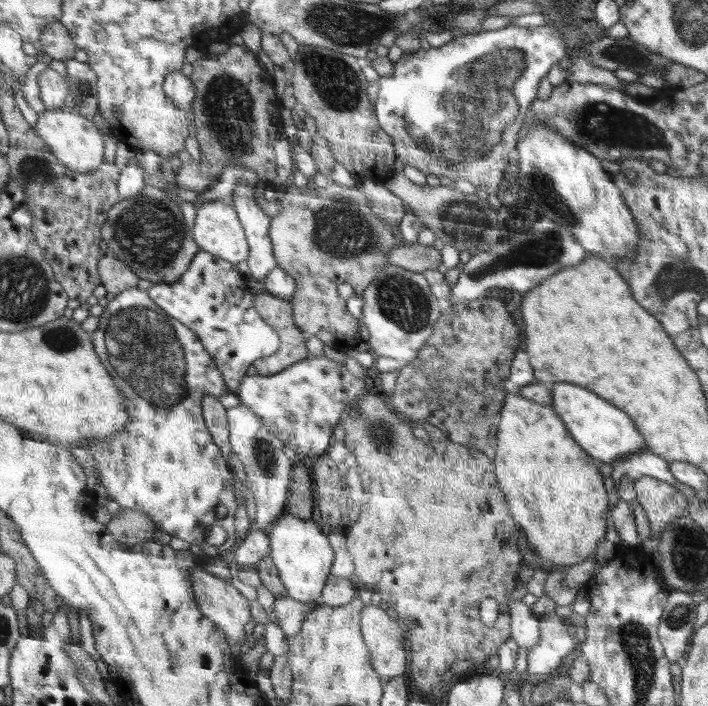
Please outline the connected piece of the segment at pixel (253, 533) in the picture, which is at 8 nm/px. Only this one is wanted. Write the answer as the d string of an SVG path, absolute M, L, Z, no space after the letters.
M252 527L241 543L240 548L230 557L236 560L239 568L256 566L265 556L269 556L270 539L268 539L267 530L258 530Z

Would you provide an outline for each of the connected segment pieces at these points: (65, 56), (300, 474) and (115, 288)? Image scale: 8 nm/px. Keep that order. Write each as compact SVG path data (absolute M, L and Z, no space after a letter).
M60 22L46 26L41 36L41 44L42 54L46 53L53 60L63 62L74 59L78 50L68 30Z
M298 461L294 464L291 473L291 483L286 498L285 510L294 517L300 517L308 520L312 516L312 500L316 500L316 496L312 496L310 490L310 476L306 470L302 470L302 463Z
M111 251L98 263L98 272L101 273L102 286L114 295L136 287L139 280L139 276L120 262Z

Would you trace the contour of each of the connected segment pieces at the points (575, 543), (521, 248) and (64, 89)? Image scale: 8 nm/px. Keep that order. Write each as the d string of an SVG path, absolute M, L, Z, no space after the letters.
M518 392L507 397L498 428L495 436L496 456L493 459L496 477L510 504L510 512L514 512L514 520L518 520L524 528L526 543L533 546L543 560L554 565L570 567L585 562L595 554L594 544L598 548L608 526L608 496L598 470L601 462L573 439L565 421L552 406L528 400Z
M546 218L538 222L536 228L530 228L524 234L512 236L506 242L498 241L490 245L488 251L473 254L462 267L457 283L451 286L451 296L445 299L445 305L475 300L482 292L491 288L508 288L524 294L540 286L552 274L580 264L586 256L585 247L568 228Z
M50 68L40 71L37 77L40 99L46 111L62 109L69 103L69 84L66 78Z

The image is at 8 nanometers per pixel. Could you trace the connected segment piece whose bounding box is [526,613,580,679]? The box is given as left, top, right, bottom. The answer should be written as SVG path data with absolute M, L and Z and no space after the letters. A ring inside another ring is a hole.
M556 613L540 616L541 643L528 652L527 674L539 679L541 674L552 674L580 642L570 638L562 618Z

